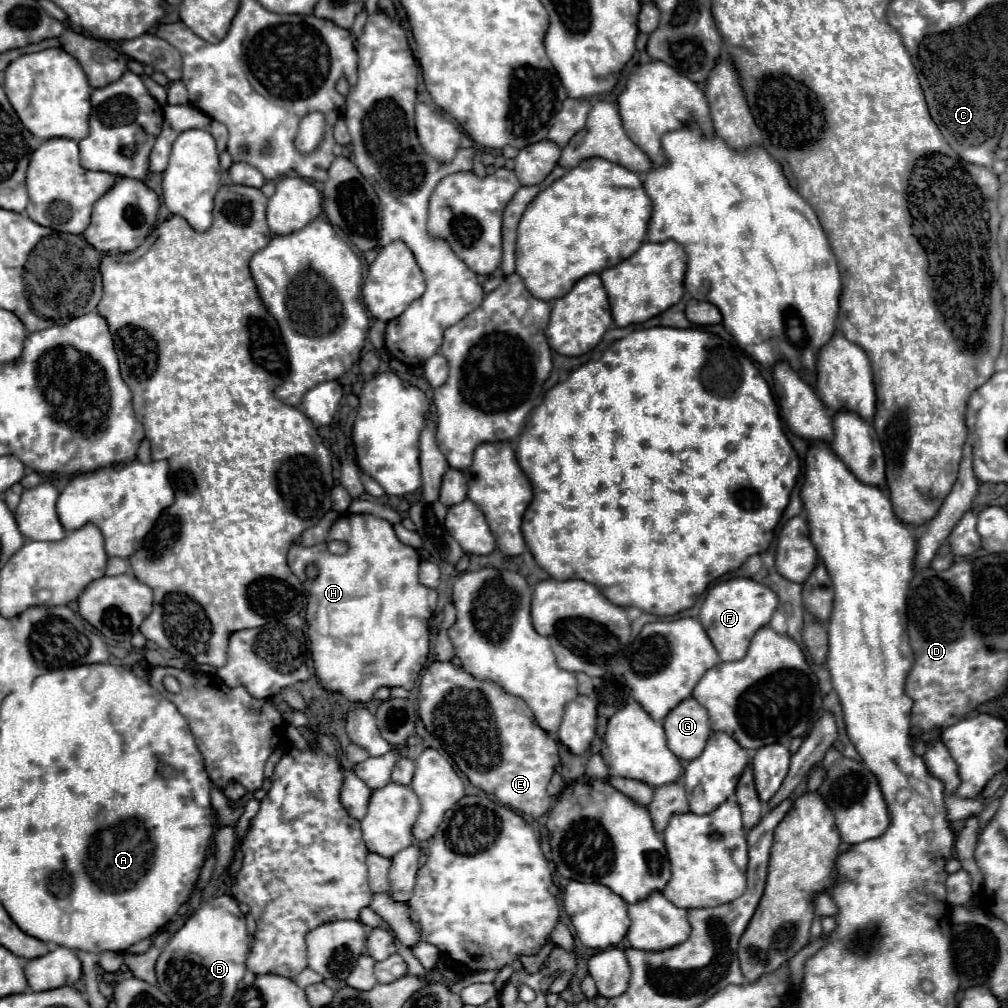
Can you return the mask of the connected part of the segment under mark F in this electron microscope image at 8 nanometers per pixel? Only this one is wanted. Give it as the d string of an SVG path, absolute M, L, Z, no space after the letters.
M731 578L725 582L717 582L705 596L701 610L699 610L699 622L703 624L707 636L711 638L713 646L719 652L719 658L723 662L739 660L743 654L747 654L747 646L755 634L755 630L769 624L773 612L777 608L777 594L751 580L751 578Z

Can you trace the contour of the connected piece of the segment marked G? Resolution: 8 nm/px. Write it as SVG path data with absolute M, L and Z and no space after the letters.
M687 698L677 704L665 718L665 736L669 750L689 762L703 752L707 738L711 736L709 716L695 698Z

